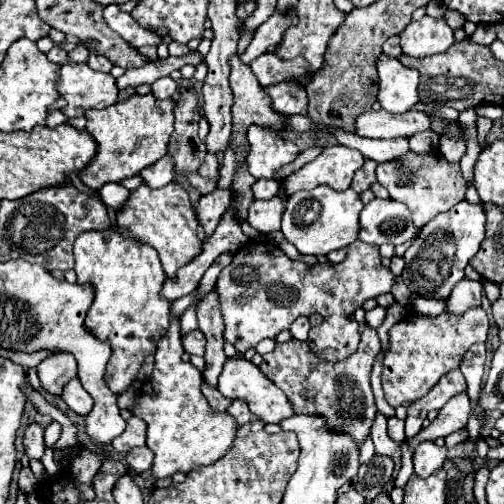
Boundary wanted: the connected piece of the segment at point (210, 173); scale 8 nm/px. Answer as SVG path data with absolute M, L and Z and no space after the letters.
M207 154L207 158L205 158L205 162L203 162L203 166L199 168L199 174L203 176L203 178L211 178L211 180L217 180L217 168L219 168L219 162L217 162L217 158L213 156L213 154Z

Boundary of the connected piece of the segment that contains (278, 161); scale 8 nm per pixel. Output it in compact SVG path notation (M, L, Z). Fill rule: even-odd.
M251 124L247 130L247 140L247 166L255 178L275 178L275 172L291 164L299 154L299 148L291 140L285 140L275 130L257 124Z

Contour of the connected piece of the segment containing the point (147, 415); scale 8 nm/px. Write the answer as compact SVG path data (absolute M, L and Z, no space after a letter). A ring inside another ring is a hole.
M171 314L171 326L165 338L159 342L155 352L155 370L151 380L141 388L135 408L131 412L147 422L147 446L155 452L153 478L171 478L177 472L189 474L199 466L217 462L233 444L235 422L227 412L213 412L201 394L201 372L191 364L183 362L183 346L179 334L179 320Z

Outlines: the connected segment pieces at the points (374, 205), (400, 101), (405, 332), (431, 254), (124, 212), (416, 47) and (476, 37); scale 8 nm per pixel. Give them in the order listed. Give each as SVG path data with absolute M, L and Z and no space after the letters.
M373 198L361 210L359 224L359 240L375 246L381 246L385 242L393 242L397 246L417 234L407 206L395 200Z
M381 56L377 62L379 70L379 94L377 102L391 114L409 112L417 102L419 72L405 68L397 58Z
M471 308L463 316L409 316L389 330L389 352L383 360L383 392L385 400L397 408L405 402L423 398L439 378L459 368L463 354L479 342L487 340L489 320L485 310Z
M465 200L455 204L449 212L439 214L429 224L423 226L419 238L413 246L403 254L405 270L401 280L409 286L411 292L423 298L447 300L455 284L465 278L463 270L467 262L477 254L481 242L485 238L485 212L481 204L467 204Z
M171 182L159 190L151 190L145 184L133 190L123 208L117 212L117 226L123 236L131 236L141 244L153 246L161 258L165 274L171 280L177 276L181 266L191 262L201 252L201 240L197 236L199 222L189 202L189 194L179 182Z
M431 16L413 20L401 32L403 54L415 56L415 58L441 54L452 44L455 44L455 36L453 36L453 30L447 26L447 22Z
M478 24L470 42L489 46L497 38L496 24Z

